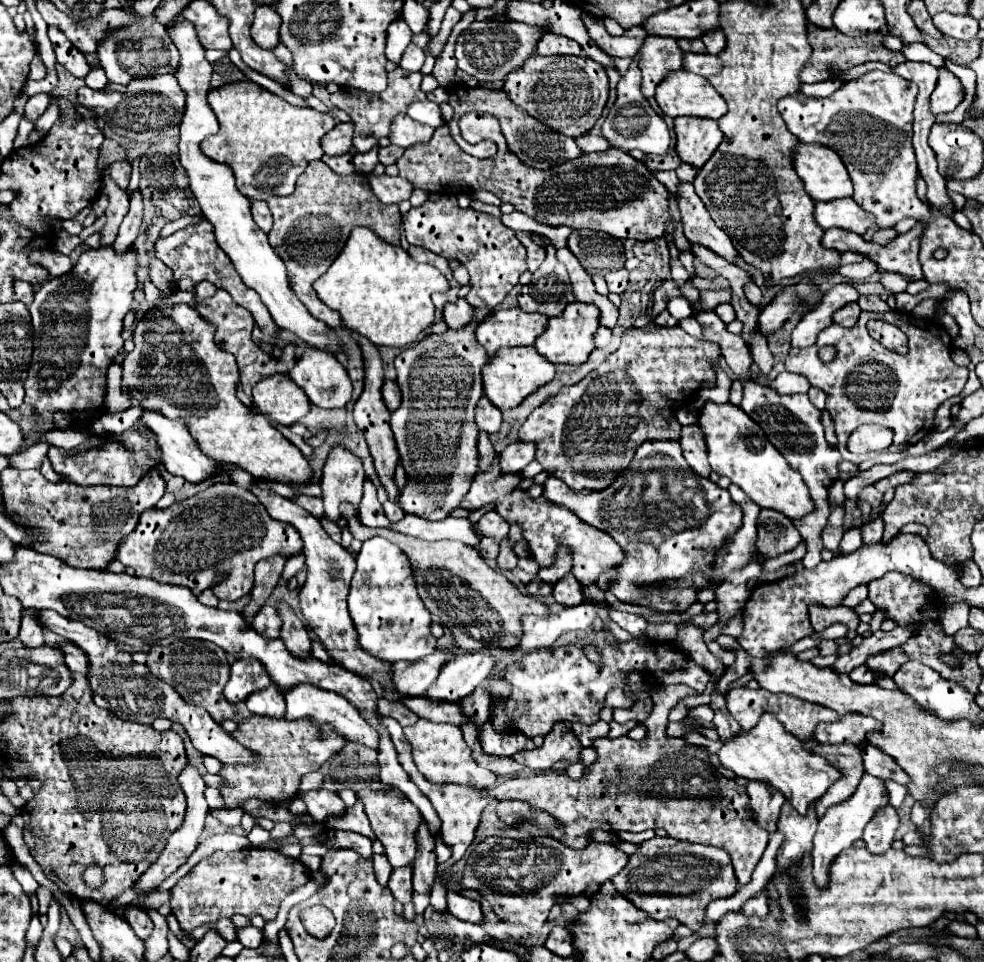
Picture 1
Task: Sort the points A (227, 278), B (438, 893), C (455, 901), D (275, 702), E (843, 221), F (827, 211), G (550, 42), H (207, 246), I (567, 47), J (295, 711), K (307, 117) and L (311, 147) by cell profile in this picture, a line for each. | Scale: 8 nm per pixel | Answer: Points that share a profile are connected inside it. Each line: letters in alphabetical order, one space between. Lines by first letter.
A H
B
C
D
E F
G I
J
K L

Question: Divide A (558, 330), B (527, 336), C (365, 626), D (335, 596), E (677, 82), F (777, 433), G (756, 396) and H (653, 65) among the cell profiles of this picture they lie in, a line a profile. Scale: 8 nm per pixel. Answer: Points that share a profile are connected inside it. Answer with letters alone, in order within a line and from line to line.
A
B
C
D
E
F G
H

